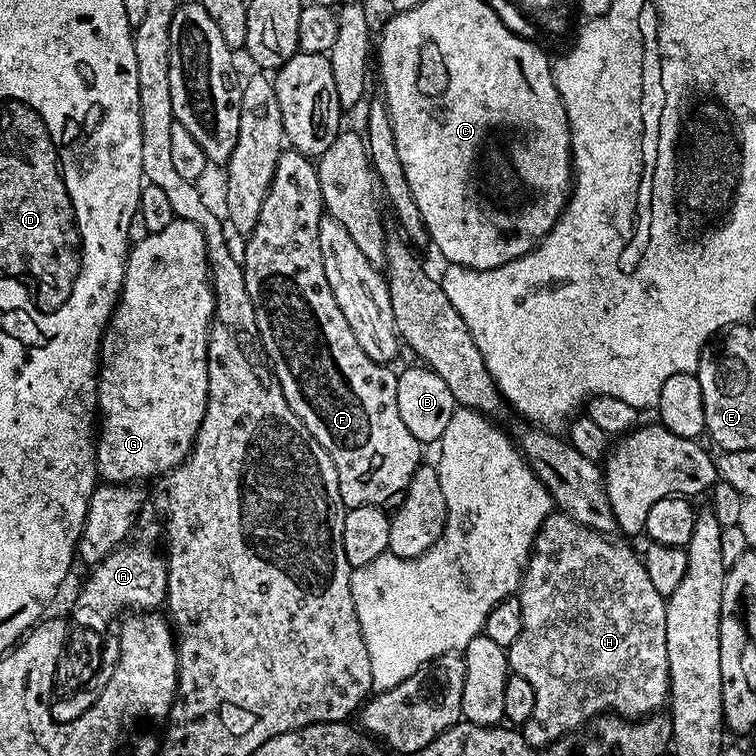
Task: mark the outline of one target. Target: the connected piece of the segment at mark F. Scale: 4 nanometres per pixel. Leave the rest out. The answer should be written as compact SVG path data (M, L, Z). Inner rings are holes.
M295 150L281 152L278 166L274 170L274 178L270 182L270 190L262 202L262 210L258 210L258 223L252 232L247 233L245 239L248 241L244 244L244 256L242 255L244 289L246 294L250 294L250 301L253 303L253 312L257 318L258 334L261 336L264 355L267 356L272 375L281 384L282 394L285 396L290 410L294 410L294 414L298 414L298 418L304 423L308 433L322 445L326 454L330 454L330 458L334 462L334 470L338 474L340 501L348 508L357 508L363 504L384 506L387 505L387 500L395 501L408 489L410 478L422 463L422 457L420 457L422 445L414 438L414 434L410 434L410 430L406 430L406 422L402 422L402 414L398 414L397 373L391 372L393 370L391 367L366 358L366 350L362 350L362 346L358 346L358 338L354 338L354 330L350 330L350 322L346 322L346 314L342 314L342 310L338 310L338 302L330 290L330 282L326 282L326 270L322 266L322 250L318 242L318 226L320 219L325 214L326 209L320 189L320 179L316 173L316 164L301 152Z

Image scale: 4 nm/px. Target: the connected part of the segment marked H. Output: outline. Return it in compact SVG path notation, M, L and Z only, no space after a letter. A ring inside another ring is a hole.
M553 514L548 516L540 523L540 528L536 532L536 538L532 542L532 550L528 553L528 562L524 566L524 575L520 578L520 586L518 589L518 599L522 606L522 634L518 634L518 638L514 638L514 642L506 649L508 653L508 666L513 673L526 678L534 688L534 710L530 714L530 718L522 725L522 735L527 744L531 744L533 748L546 748L549 744L553 744L556 740L560 740L566 735L575 733L577 730L583 729L585 725L596 719L601 714L612 713L625 718L643 718L649 714L656 714L661 711L660 708L665 707L666 701L669 699L668 691L668 659L666 658L666 600L658 594L658 590L654 590L654 586L650 582L650 574L646 574L644 569L644 561L639 555L636 556L624 544L615 544L612 538L609 538L605 533L595 532L586 526L582 526L578 522L574 522L569 516L563 514Z

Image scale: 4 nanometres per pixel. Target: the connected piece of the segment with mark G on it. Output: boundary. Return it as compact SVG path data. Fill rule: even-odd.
M177 218L166 230L141 237L131 245L120 299L100 341L98 412L102 419L96 440L96 471L99 479L109 484L144 482L140 480L167 474L187 459L204 421L209 389L207 340L215 313L215 294L202 230L194 222Z

